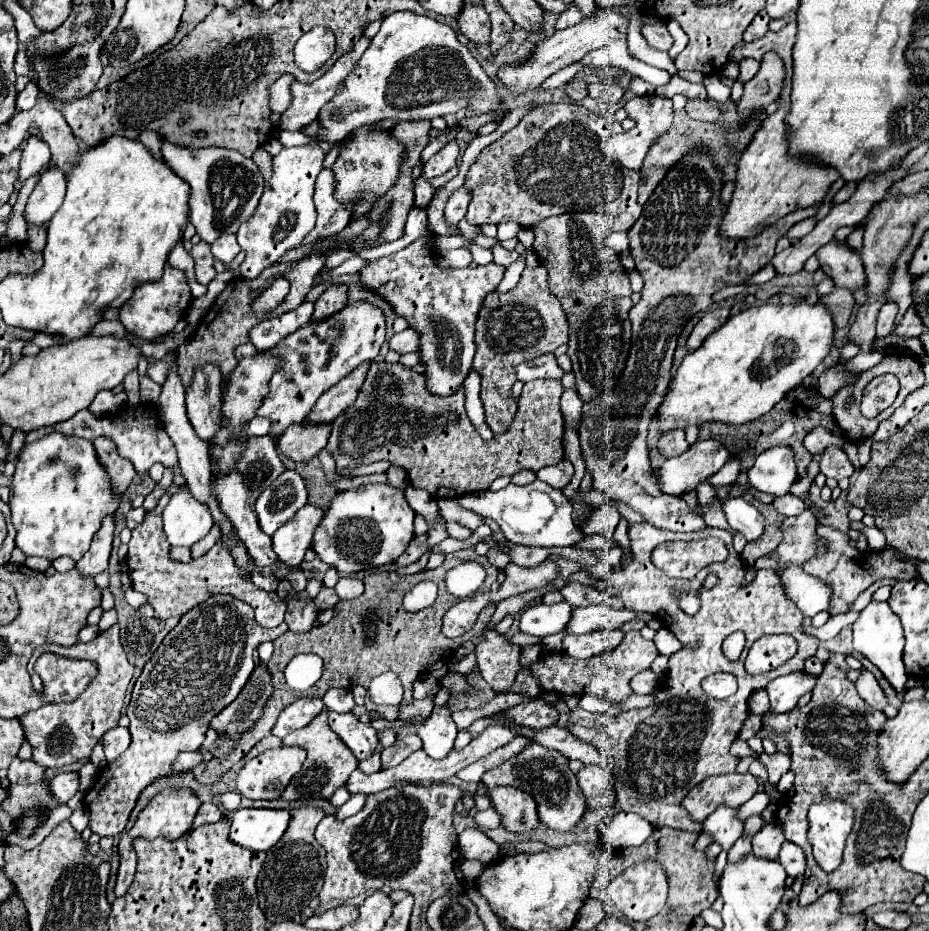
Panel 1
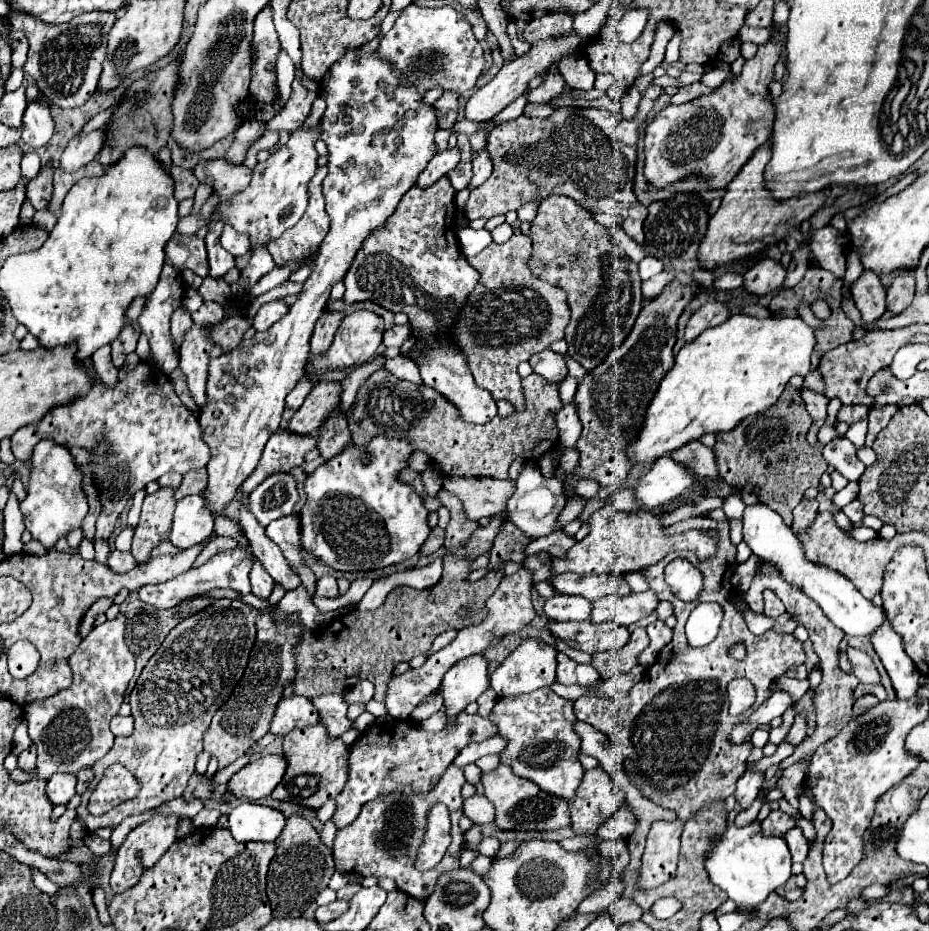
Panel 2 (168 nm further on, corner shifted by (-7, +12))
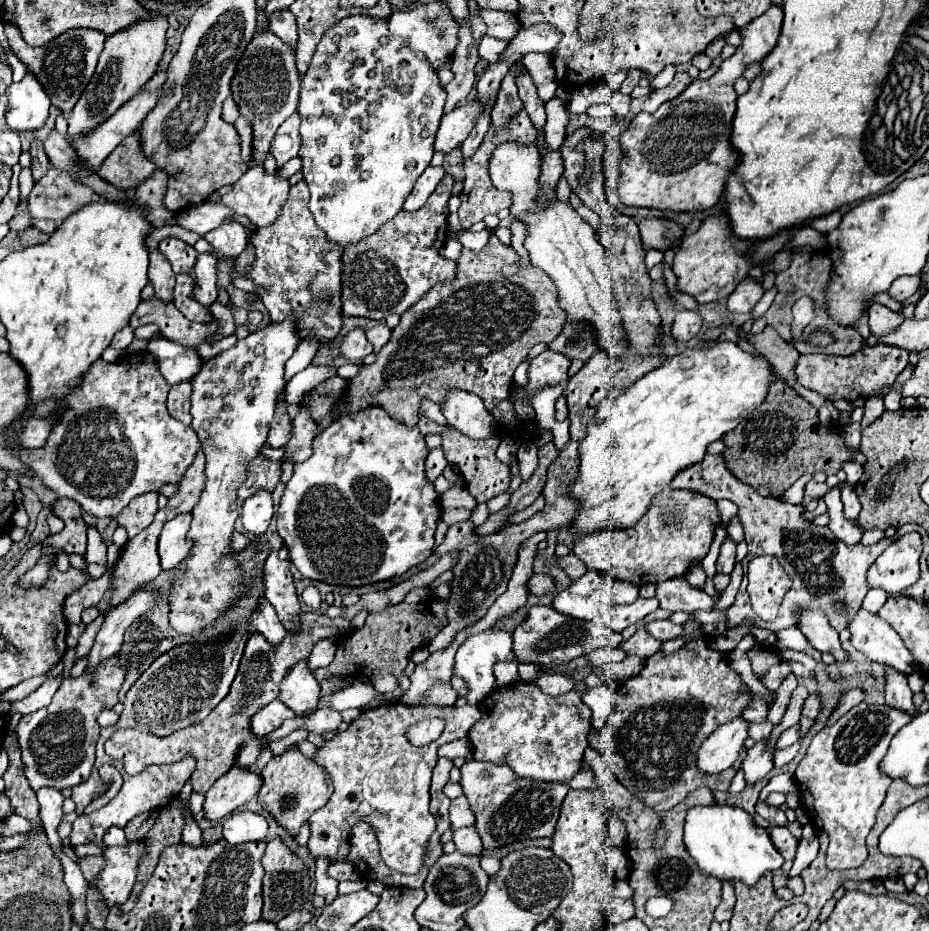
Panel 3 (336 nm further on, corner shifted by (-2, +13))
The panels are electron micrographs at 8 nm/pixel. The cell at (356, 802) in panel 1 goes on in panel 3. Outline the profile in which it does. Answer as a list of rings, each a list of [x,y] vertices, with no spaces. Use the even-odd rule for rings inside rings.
[[[326,859],[316,861],[316,891],[314,893],[324,897],[324,907],[328,907],[338,895],[338,889],[336,889],[338,881],[334,881],[332,877],[326,875],[328,865],[330,865],[330,861],[326,861]]]

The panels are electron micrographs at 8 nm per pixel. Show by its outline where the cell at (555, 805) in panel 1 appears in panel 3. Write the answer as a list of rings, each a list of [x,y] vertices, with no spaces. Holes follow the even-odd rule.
[[[514,683],[508,687],[496,687],[484,703],[478,703],[482,717],[468,731],[468,739],[474,745],[476,761],[492,761],[500,765],[508,765],[518,777],[530,777],[540,781],[570,781],[574,773],[580,769],[584,759],[584,751],[588,747],[588,731],[590,731],[590,709],[582,701],[580,691],[570,691],[560,697],[550,697],[542,693],[542,689],[534,683]]]

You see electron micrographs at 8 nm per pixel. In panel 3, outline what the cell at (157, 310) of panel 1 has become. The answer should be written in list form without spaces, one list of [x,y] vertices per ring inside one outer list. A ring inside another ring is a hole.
[[[150,339],[148,351],[156,357],[160,373],[168,385],[192,381],[202,369],[202,359],[192,349],[184,349],[180,343],[174,343],[170,339]]]

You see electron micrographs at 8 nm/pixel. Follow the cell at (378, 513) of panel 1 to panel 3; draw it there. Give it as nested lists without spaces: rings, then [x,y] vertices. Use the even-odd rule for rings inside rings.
[[[368,407],[364,411],[344,415],[330,427],[326,427],[314,441],[312,441],[312,455],[294,465],[294,475],[286,483],[284,495],[280,499],[278,507],[278,535],[284,539],[288,547],[288,557],[294,563],[294,567],[312,581],[322,581],[330,585],[340,585],[340,587],[360,587],[360,585],[372,585],[380,581],[390,581],[394,577],[400,577],[414,569],[416,565],[424,563],[432,555],[434,547],[434,533],[436,533],[436,523],[440,519],[442,507],[440,507],[440,495],[434,489],[434,483],[428,483],[424,475],[424,459],[428,455],[428,447],[424,443],[424,435],[418,431],[418,427],[408,427],[400,421],[394,421],[382,407]]]

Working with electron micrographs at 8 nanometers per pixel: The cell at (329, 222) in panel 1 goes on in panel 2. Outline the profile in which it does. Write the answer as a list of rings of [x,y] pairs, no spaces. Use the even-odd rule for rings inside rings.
[[[319,166],[317,174],[309,182],[309,208],[305,216],[295,224],[291,230],[283,232],[281,238],[273,240],[273,244],[267,246],[271,250],[271,256],[277,266],[309,256],[315,252],[329,232],[329,214],[325,210],[325,196],[323,196],[323,180],[327,176],[327,168]]]

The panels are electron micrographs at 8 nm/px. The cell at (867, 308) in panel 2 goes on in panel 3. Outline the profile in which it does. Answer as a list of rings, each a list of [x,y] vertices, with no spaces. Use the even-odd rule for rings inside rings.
[[[872,303],[868,325],[870,325],[870,331],[876,337],[896,331],[896,327],[900,327],[902,321],[904,321],[904,317],[900,313],[894,313],[894,311],[890,311],[888,307],[884,307],[880,303]]]

